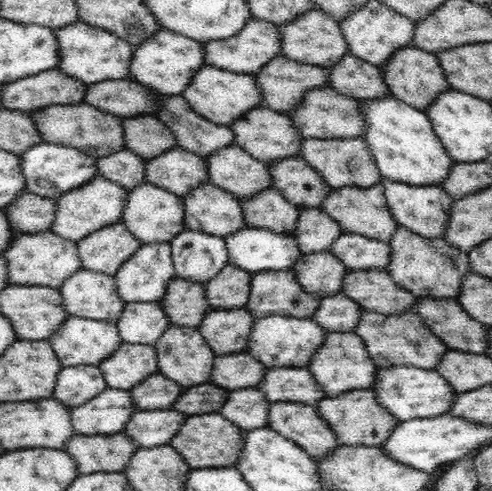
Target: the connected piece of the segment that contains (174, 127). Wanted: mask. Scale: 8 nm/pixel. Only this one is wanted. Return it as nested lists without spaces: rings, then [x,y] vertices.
[[[159,93],[160,105],[157,106],[158,114],[156,118],[160,123],[166,124],[170,131],[176,137],[177,146],[184,150],[193,152],[198,156],[208,156],[211,152],[217,151],[219,148],[235,144],[236,135],[234,131],[226,125],[218,125],[212,123],[210,120],[204,119],[202,116],[196,114],[188,101],[180,96],[168,96]]]

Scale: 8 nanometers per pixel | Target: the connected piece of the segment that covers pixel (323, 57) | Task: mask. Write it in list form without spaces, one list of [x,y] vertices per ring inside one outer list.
[[[318,8],[303,12],[291,23],[288,21],[277,25],[277,30],[279,30],[282,55],[301,64],[330,68],[340,62],[340,57],[350,54],[346,38],[340,30],[339,21]]]

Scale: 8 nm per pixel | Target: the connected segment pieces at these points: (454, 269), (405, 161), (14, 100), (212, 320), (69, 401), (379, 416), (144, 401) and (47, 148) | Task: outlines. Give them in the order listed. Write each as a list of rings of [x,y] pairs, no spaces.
[[[398,225],[388,243],[391,259],[385,268],[387,275],[416,297],[456,298],[463,276],[472,273],[468,253],[448,244],[442,237],[423,237]]]
[[[380,98],[380,100],[359,100],[364,123],[366,123],[366,137],[361,140],[368,145],[376,166],[382,177],[396,182],[410,184],[412,187],[441,186],[442,181],[447,177],[450,167],[456,163],[445,151],[440,139],[436,137],[436,131],[432,129],[430,119],[425,112],[414,108],[396,98]]]
[[[58,70],[38,72],[2,85],[4,109],[31,112],[53,104],[84,103],[86,84]]]
[[[245,307],[213,309],[204,313],[197,330],[216,355],[247,352],[254,318]]]
[[[68,365],[60,369],[51,397],[71,408],[94,398],[106,387],[107,382],[96,365]]]
[[[354,389],[340,396],[324,397],[315,404],[315,407],[339,443],[344,445],[380,447],[392,434],[394,425],[400,422],[387,410],[381,408],[373,389]]]
[[[160,373],[149,374],[147,379],[133,386],[129,391],[137,410],[171,409],[184,387],[162,376]]]
[[[46,142],[32,145],[19,154],[19,161],[24,175],[24,185],[28,187],[28,192],[48,199],[60,198],[64,192],[76,190],[99,175],[96,170],[95,157],[64,145]]]

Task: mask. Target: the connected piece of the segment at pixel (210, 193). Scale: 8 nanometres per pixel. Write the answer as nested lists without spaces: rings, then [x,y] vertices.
[[[200,184],[181,198],[184,224],[190,230],[224,237],[238,229],[250,227],[242,216],[240,201],[214,184]]]

